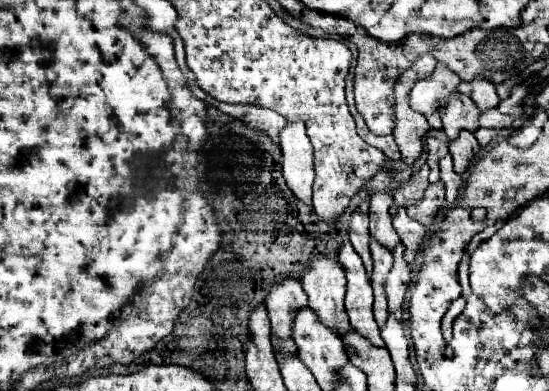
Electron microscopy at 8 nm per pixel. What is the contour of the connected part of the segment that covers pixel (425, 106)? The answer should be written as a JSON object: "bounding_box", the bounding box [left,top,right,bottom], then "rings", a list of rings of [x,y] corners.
{"bounding_box":[410,64,460,130],"rings":[[[438,64],[434,74],[426,80],[420,80],[414,84],[412,92],[410,92],[410,106],[424,114],[428,124],[436,130],[442,128],[442,106],[444,106],[444,98],[448,98],[448,94],[452,94],[452,90],[458,90],[460,78],[446,66]]]}

